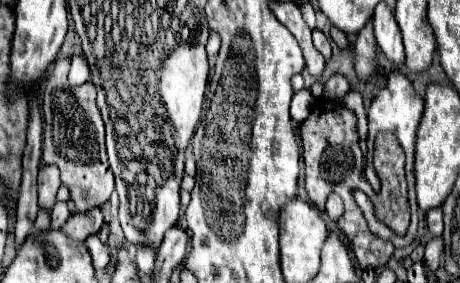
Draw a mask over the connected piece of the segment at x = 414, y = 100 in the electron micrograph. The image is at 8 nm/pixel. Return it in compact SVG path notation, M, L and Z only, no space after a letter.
M393 70L389 74L389 82L383 90L379 90L379 94L371 100L371 106L369 106L369 112L367 112L367 118L369 118L369 138L367 138L367 146L369 146L369 154L367 154L367 162L371 162L371 156L373 156L373 140L377 136L377 132L391 132L397 136L399 144L403 146L405 150L405 172L407 172L407 184L409 184L409 204L411 204L411 226L407 230L407 234L399 236L395 234L395 238L391 240L397 248L405 248L409 244L413 244L415 236L417 236L417 196L415 196L415 138L417 138L417 128L419 128L419 122L423 118L423 98L415 92L415 88L411 86L411 82L405 78L403 72L399 70Z

